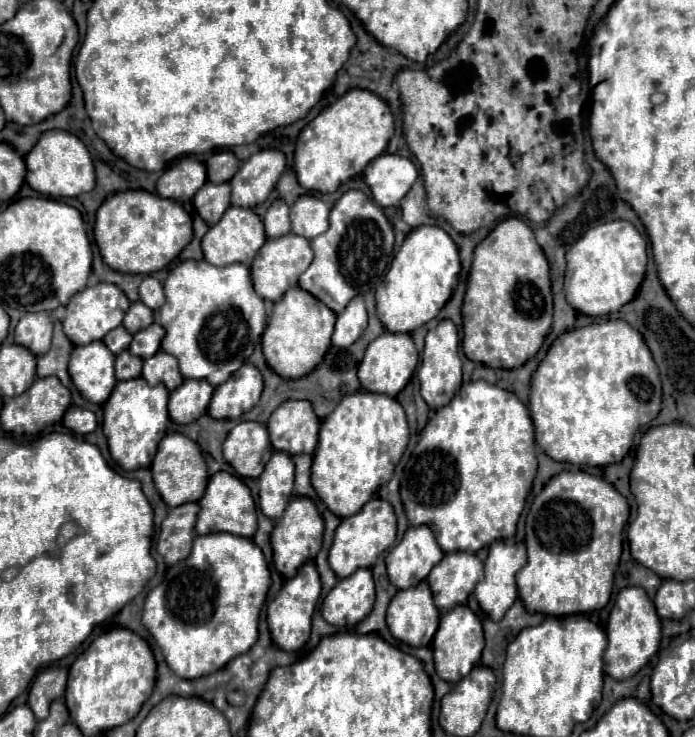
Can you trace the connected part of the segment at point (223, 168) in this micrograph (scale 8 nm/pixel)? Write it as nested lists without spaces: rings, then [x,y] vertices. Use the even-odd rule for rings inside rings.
[[[218,151],[212,153],[206,161],[206,171],[208,171],[208,181],[210,183],[226,183],[234,177],[236,169],[240,167],[240,161],[232,151]]]

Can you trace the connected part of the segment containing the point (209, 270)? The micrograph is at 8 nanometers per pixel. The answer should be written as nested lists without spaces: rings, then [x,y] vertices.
[[[184,261],[178,263],[168,279],[164,281],[166,303],[158,313],[158,323],[166,329],[162,339],[162,349],[172,353],[180,363],[180,373],[186,379],[206,379],[212,387],[222,385],[236,369],[240,369],[252,355],[254,345],[260,341],[266,327],[264,301],[256,295],[250,279],[250,269],[242,263],[232,263],[226,267],[214,267],[208,261]]]

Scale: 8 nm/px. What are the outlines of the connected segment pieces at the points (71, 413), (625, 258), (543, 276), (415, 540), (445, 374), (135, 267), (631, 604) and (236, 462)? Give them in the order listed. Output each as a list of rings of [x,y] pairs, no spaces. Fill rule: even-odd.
[[[72,405],[68,409],[68,413],[64,415],[64,425],[76,435],[86,435],[86,433],[92,433],[96,429],[98,421],[96,421],[96,415],[92,411]]]
[[[610,221],[592,227],[568,251],[564,291],[568,303],[584,315],[602,317],[634,299],[646,271],[646,241],[630,221]]]
[[[518,217],[500,221],[490,235],[476,247],[474,261],[468,277],[468,289],[462,305],[464,319],[464,341],[462,349],[470,361],[484,363],[492,369],[514,369],[522,367],[532,359],[544,343],[546,333],[552,325],[552,291],[548,261],[534,239],[532,229]]]
[[[428,525],[408,527],[402,541],[388,553],[386,567],[394,587],[408,589],[426,579],[430,569],[444,557]]]
[[[450,319],[440,321],[438,327],[428,331],[428,335],[426,335],[426,347],[422,353],[422,365],[418,369],[418,379],[420,379],[422,399],[434,411],[448,405],[448,401],[454,397],[456,389],[462,383],[462,363],[458,357],[458,343],[460,343],[460,339],[458,339],[456,325]]]
[[[140,191],[110,195],[96,213],[94,239],[104,263],[120,273],[144,273],[164,269],[192,241],[192,219],[184,207],[172,199]]]
[[[624,587],[614,601],[606,625],[608,647],[604,653],[604,671],[614,679],[634,677],[660,647],[660,617],[642,587]]]
[[[256,421],[238,423],[224,441],[224,459],[240,477],[260,477],[272,453],[268,431]]]

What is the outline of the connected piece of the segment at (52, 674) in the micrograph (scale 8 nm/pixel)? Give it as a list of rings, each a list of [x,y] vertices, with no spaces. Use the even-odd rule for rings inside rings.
[[[48,667],[38,673],[28,693],[28,707],[34,711],[38,721],[48,717],[48,707],[54,699],[62,699],[66,679],[68,671],[64,667]]]

